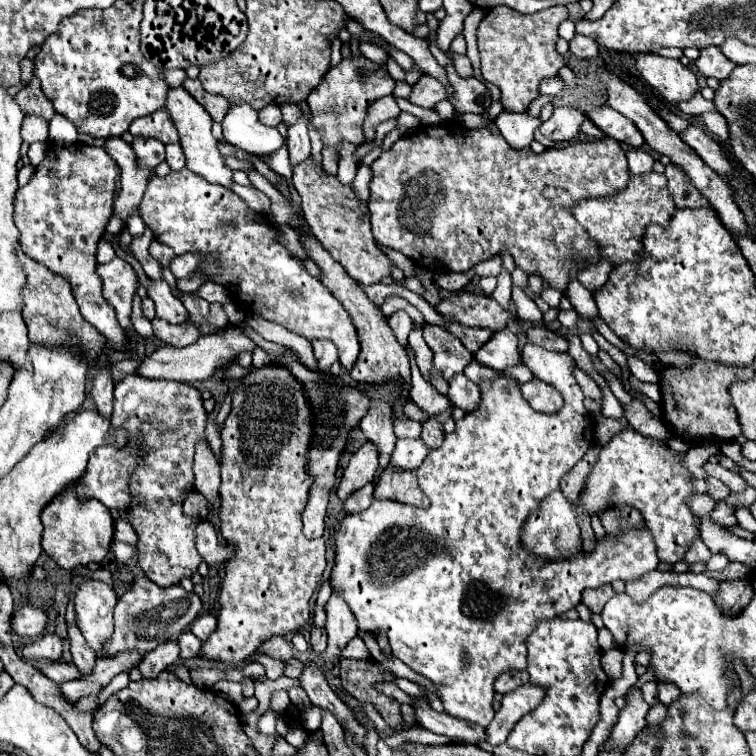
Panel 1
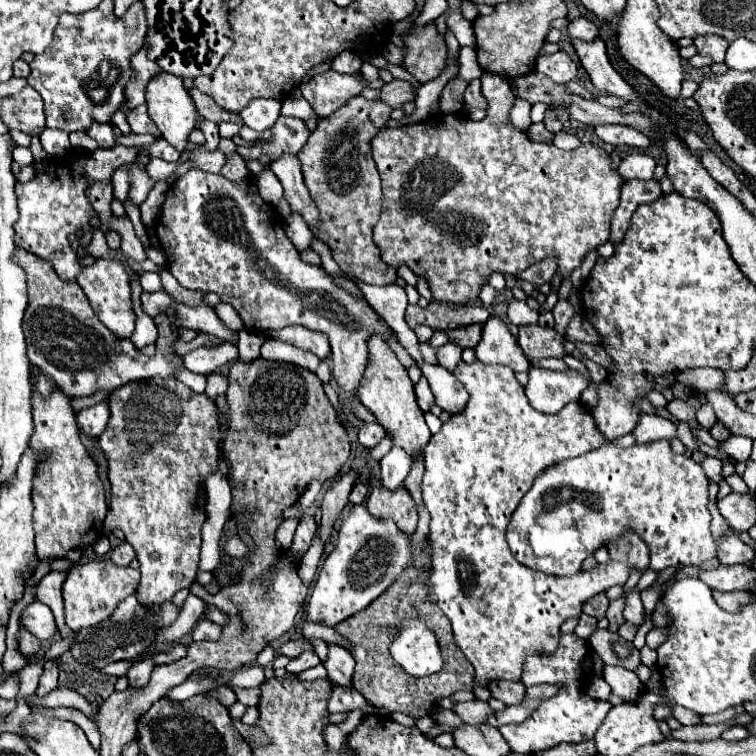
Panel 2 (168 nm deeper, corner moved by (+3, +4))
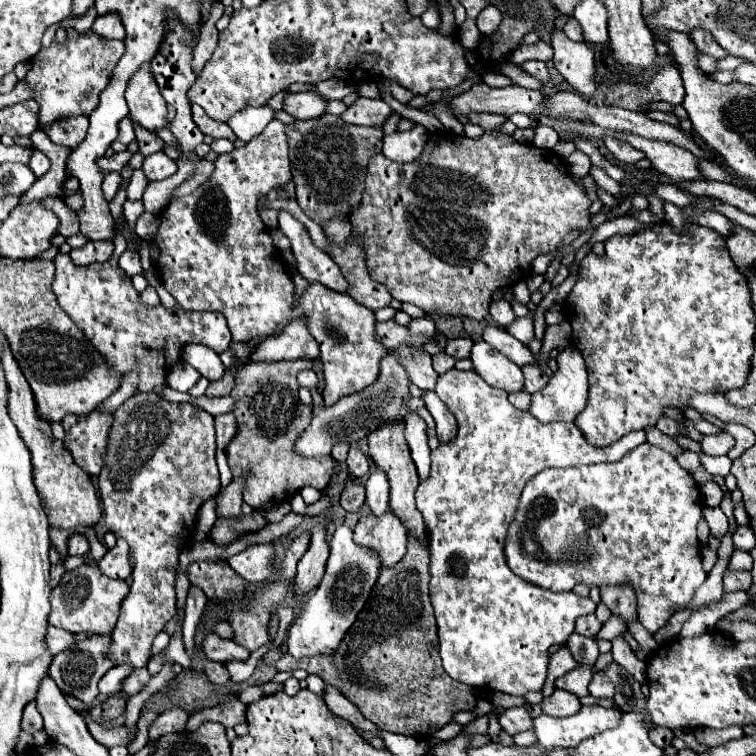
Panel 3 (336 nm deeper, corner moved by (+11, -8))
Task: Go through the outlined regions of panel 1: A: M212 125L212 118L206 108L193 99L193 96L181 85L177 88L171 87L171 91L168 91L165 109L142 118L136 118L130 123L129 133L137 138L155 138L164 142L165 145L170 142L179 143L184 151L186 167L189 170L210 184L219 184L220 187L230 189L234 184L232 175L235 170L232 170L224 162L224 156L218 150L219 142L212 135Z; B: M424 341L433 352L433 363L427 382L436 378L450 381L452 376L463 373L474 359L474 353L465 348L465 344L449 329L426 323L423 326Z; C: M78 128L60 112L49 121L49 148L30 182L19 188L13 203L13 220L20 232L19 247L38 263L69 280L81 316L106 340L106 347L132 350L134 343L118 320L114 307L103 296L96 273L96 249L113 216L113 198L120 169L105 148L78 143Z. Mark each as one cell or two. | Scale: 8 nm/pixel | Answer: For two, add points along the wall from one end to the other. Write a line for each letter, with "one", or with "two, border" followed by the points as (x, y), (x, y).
A: two, border (165, 108), (178, 132), (179, 142)
B: one
C: two, border (50, 142), (64, 145), (77, 142)

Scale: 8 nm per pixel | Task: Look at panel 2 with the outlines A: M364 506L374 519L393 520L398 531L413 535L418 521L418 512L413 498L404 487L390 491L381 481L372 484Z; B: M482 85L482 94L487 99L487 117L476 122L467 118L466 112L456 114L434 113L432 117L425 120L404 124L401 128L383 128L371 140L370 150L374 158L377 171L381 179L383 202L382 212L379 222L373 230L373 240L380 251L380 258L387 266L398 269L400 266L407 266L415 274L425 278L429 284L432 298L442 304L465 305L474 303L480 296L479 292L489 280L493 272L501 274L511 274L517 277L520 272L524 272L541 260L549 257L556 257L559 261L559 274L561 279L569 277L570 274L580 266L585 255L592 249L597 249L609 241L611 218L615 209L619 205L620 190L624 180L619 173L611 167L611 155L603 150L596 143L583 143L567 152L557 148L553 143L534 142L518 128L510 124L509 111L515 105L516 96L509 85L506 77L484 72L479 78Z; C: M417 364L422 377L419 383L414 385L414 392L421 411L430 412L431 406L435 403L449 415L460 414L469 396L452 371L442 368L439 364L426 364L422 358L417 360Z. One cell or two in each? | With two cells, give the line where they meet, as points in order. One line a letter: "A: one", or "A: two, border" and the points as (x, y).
A: one
B: one
C: two, border (422, 377), (428, 384), (434, 402)

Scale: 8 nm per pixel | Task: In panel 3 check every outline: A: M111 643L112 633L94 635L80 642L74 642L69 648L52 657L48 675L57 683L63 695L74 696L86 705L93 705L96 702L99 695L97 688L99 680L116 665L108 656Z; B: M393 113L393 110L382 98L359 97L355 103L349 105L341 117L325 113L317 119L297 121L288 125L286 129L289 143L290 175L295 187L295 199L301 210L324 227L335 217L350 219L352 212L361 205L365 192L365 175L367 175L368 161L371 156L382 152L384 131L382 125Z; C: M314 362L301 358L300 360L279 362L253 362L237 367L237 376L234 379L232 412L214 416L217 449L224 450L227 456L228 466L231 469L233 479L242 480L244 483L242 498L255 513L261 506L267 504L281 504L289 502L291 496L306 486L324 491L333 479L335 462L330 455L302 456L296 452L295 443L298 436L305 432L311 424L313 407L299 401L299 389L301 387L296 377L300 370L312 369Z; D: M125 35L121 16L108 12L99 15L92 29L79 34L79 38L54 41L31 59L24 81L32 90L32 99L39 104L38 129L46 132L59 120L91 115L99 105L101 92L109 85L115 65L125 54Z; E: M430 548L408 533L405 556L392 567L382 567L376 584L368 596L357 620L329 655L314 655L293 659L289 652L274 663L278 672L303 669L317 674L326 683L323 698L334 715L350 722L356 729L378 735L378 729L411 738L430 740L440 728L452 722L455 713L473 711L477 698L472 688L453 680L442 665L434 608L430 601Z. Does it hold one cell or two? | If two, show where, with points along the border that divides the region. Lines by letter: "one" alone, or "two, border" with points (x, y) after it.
A: one
B: two, border (341, 117), (348, 124), (377, 124), (381, 127)
C: two, border (232, 412), (236, 429), (224, 450)
D: two, border (91, 31), (106, 38), (123, 40)
E: two, border (326, 684), (334, 685), (378, 728)

